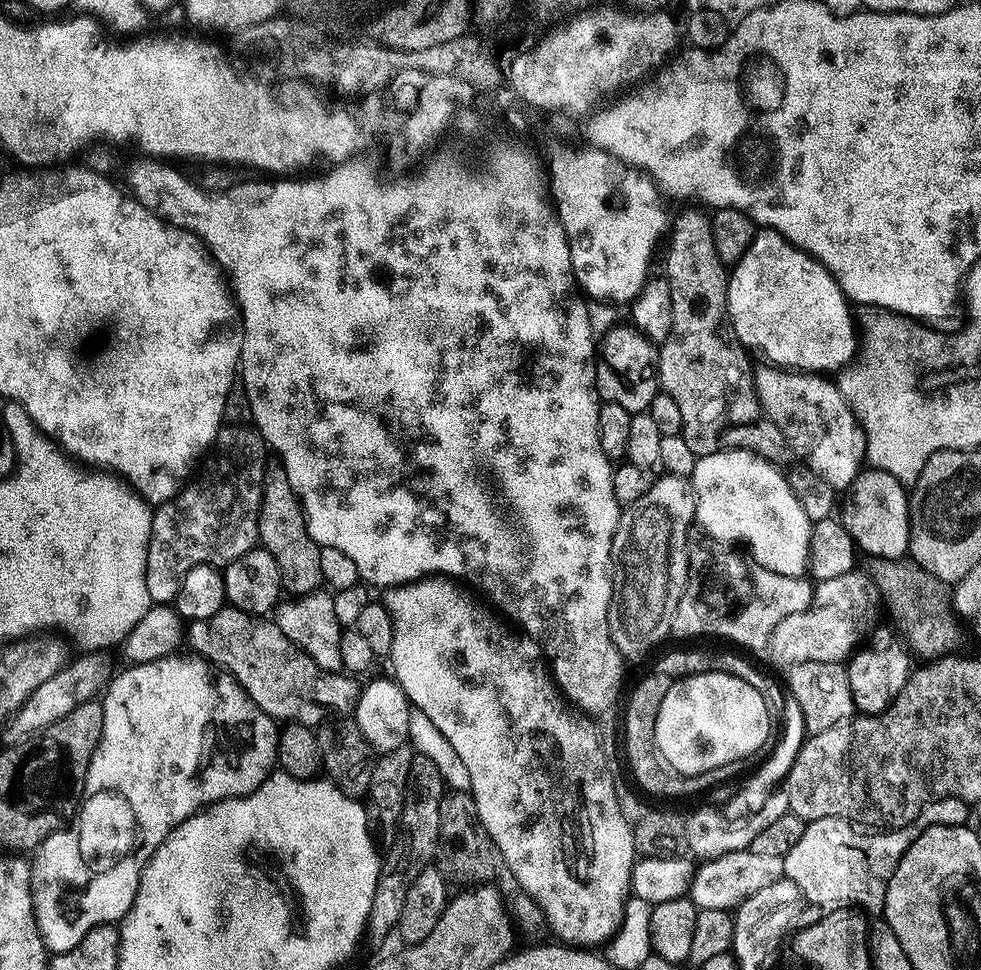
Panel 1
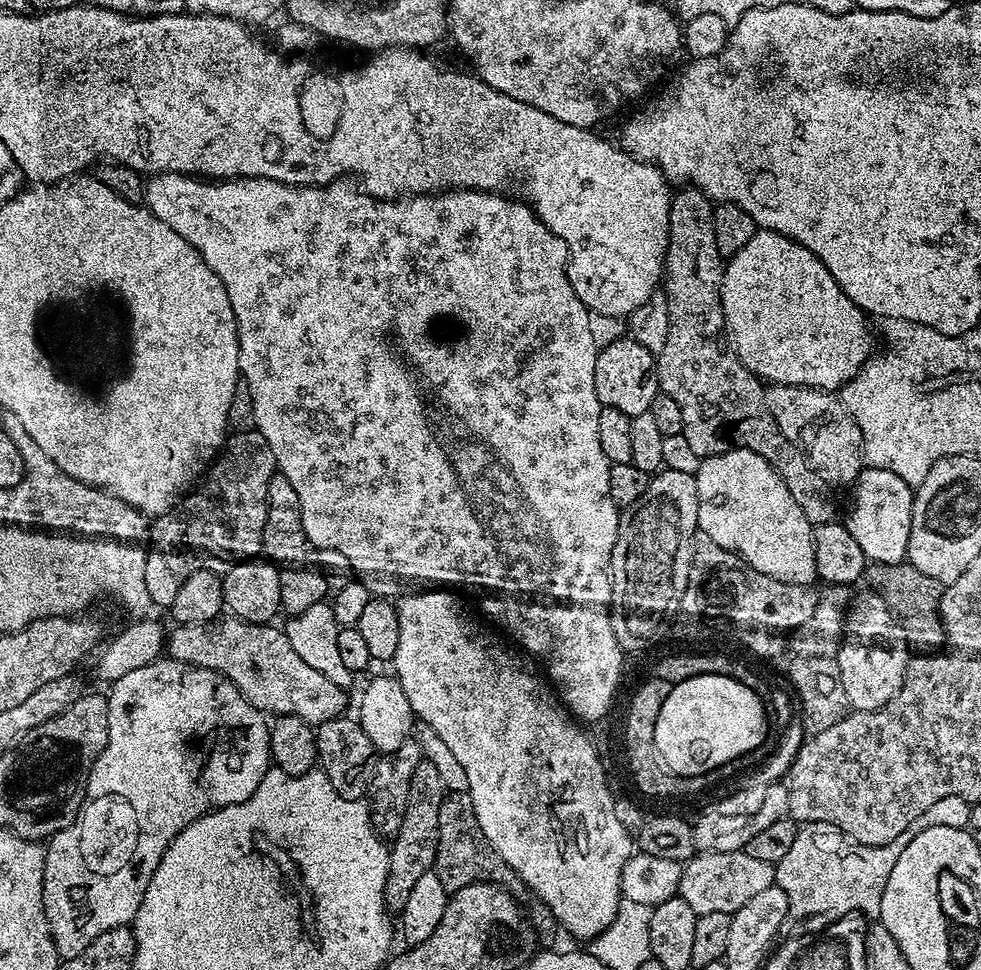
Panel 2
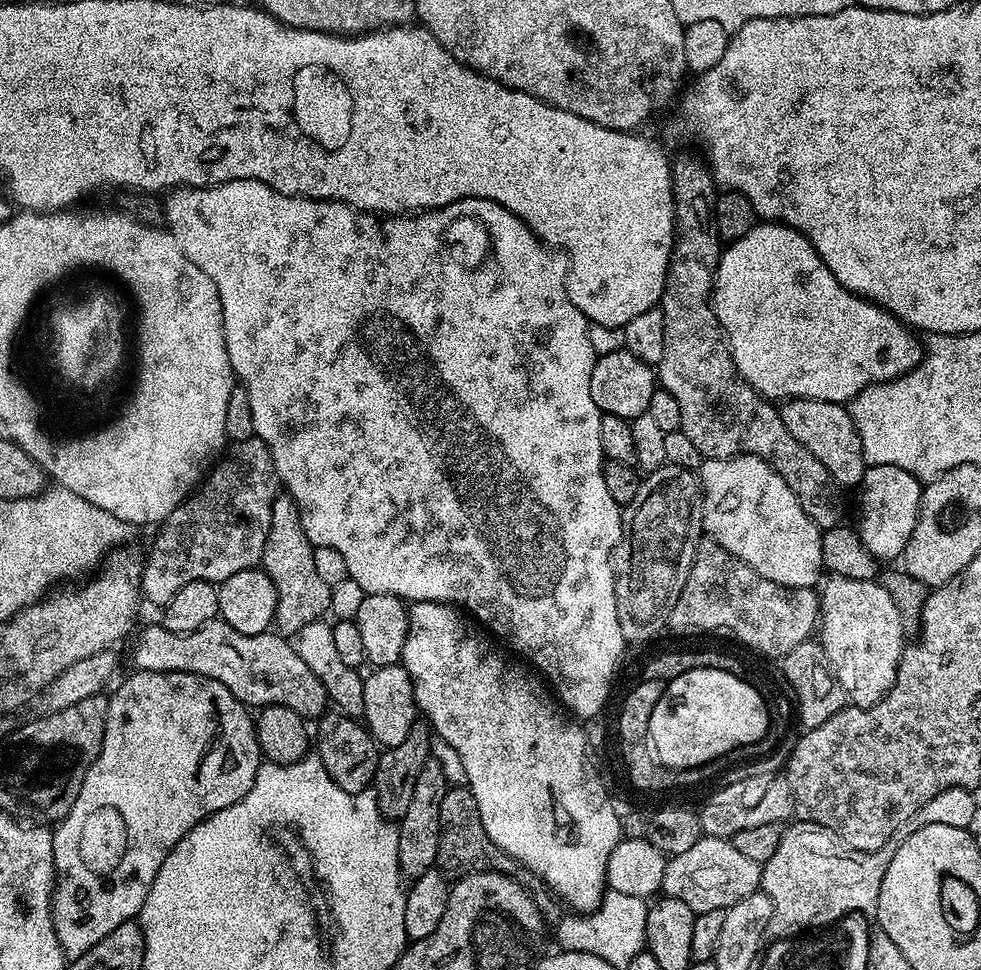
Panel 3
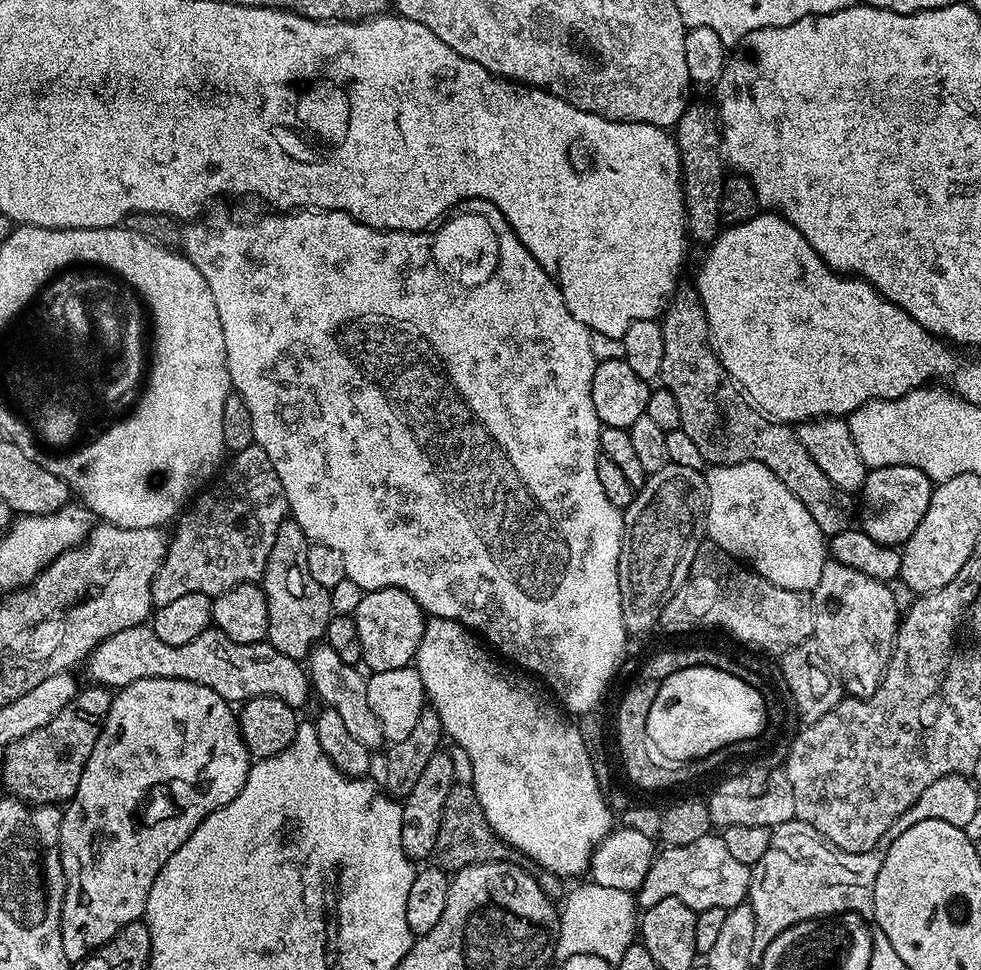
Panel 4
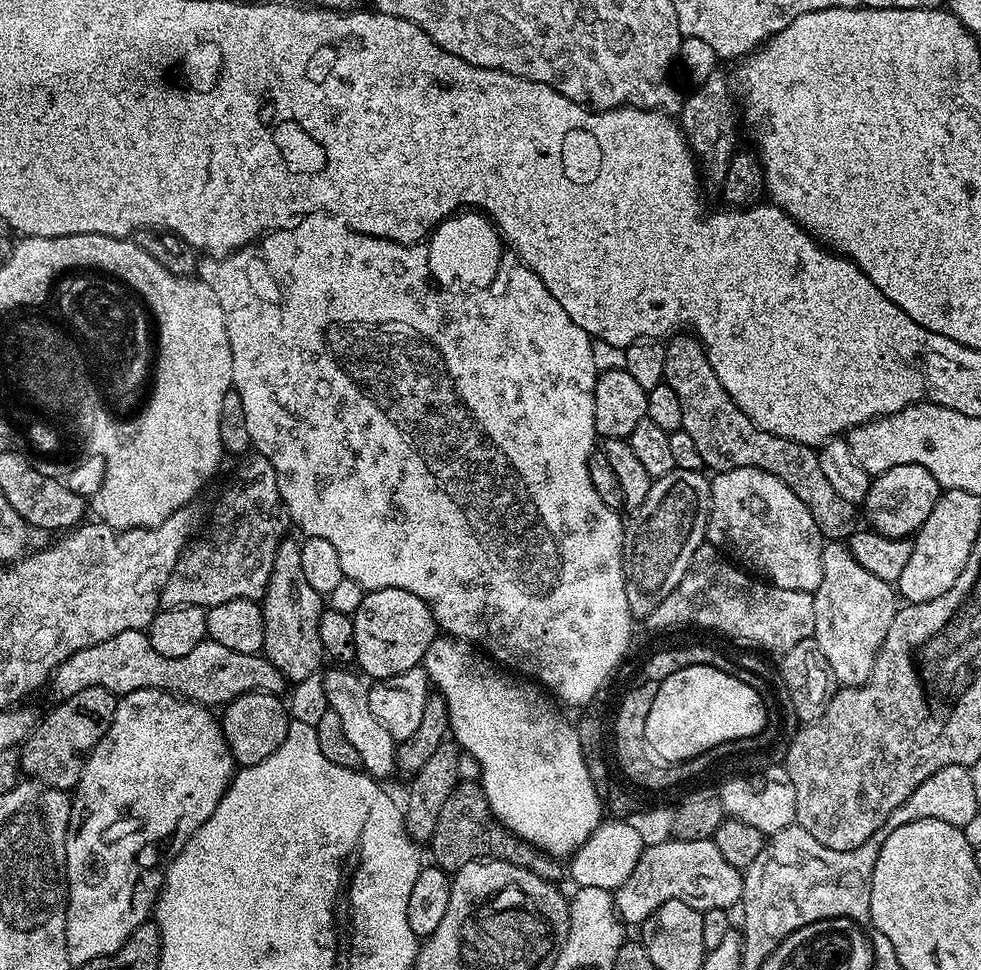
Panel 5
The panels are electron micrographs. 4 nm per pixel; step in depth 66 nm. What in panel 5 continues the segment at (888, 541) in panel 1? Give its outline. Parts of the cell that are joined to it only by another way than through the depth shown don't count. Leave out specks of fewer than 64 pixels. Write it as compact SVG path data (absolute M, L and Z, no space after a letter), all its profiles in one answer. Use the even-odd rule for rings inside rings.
M907 464L894 466L881 476L875 477L868 487L868 493L862 505L862 512L868 515L867 527L886 538L903 540L915 537L919 528L930 518L934 502L938 502L942 489L939 482L926 470L926 466Z

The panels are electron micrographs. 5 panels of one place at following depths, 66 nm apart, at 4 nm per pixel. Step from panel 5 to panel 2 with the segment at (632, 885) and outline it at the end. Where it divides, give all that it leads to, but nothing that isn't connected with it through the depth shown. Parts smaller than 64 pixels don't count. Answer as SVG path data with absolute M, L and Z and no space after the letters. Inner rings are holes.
M743 850L739 852L700 852L693 855L692 859L683 865L684 873L680 879L680 891L678 895L686 902L690 902L690 910L694 910L697 916L702 914L718 914L719 912L737 912L754 894L766 890L775 881L775 867L768 866L763 869L763 880L760 876L748 876L748 867L753 863L750 854Z

